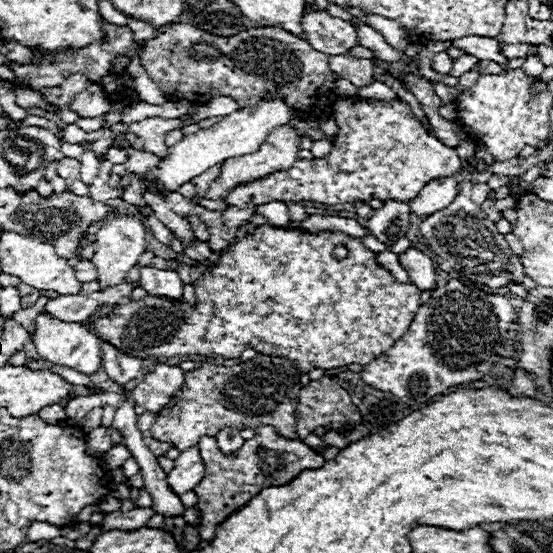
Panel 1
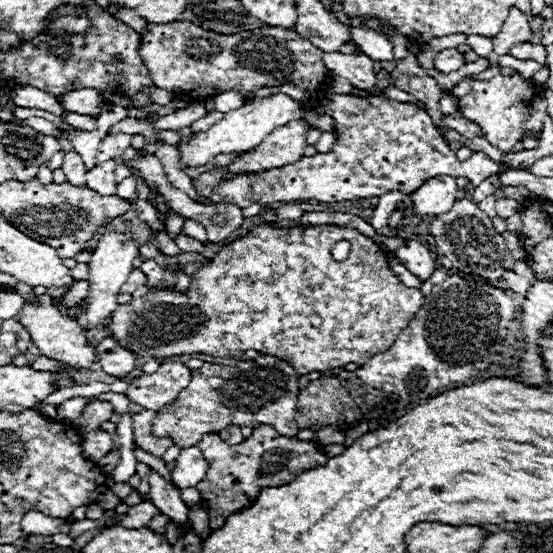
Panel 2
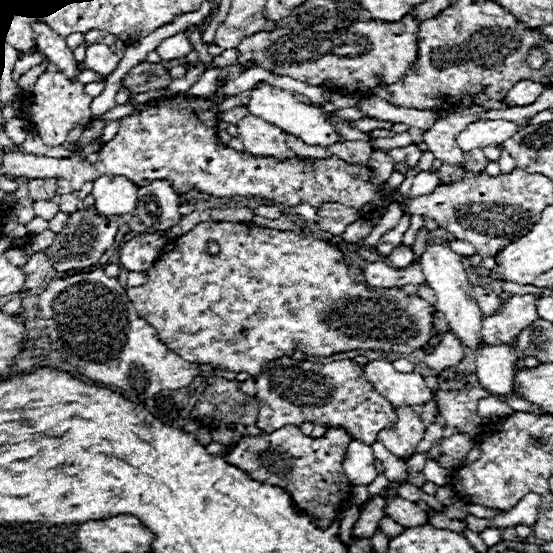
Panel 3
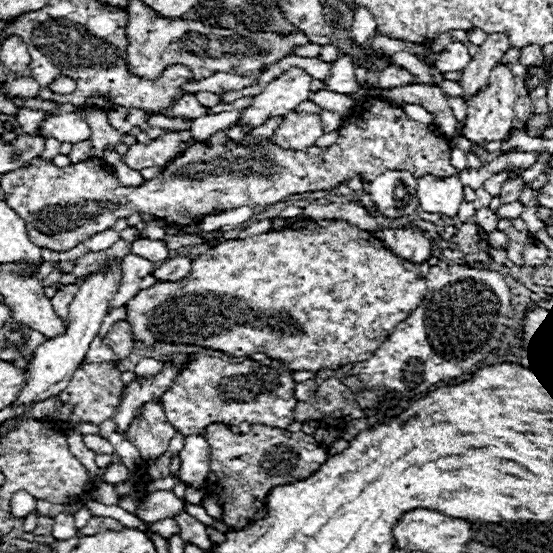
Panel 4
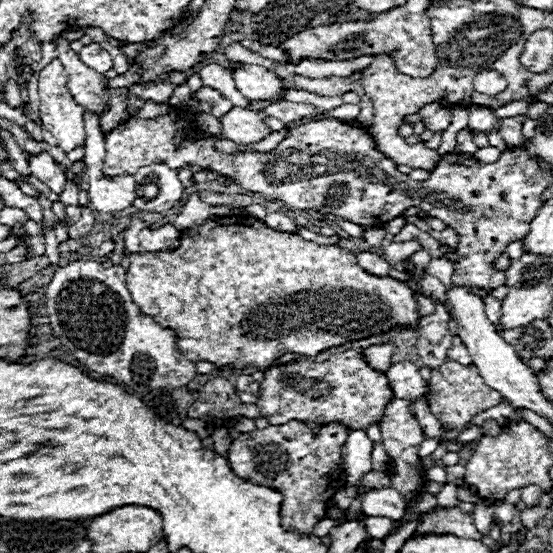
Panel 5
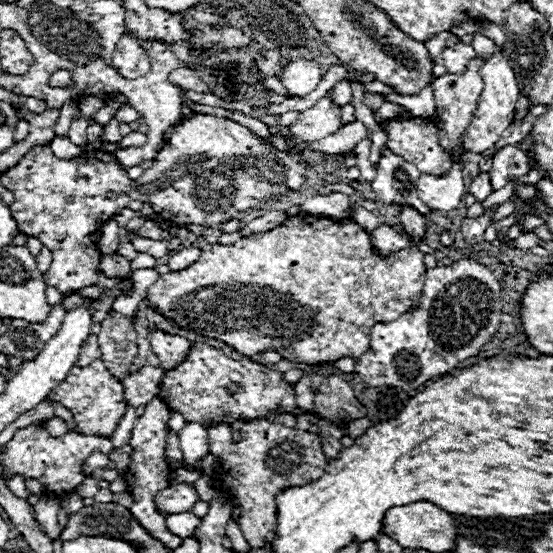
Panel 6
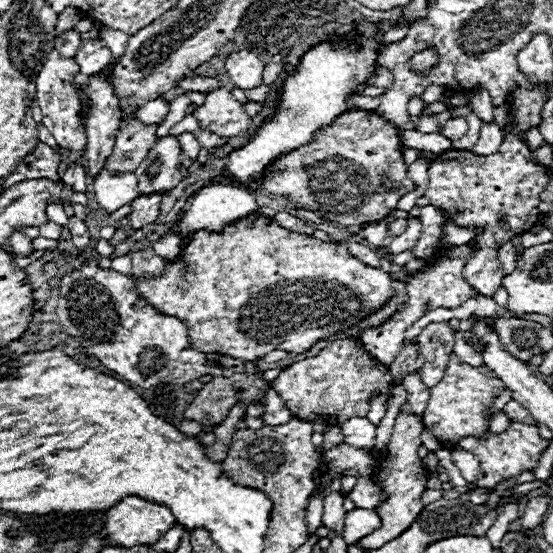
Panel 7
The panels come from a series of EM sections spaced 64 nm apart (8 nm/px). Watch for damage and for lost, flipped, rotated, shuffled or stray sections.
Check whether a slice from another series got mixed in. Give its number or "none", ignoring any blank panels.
none

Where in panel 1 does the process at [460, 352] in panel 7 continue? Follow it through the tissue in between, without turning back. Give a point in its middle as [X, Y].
[121, 368]

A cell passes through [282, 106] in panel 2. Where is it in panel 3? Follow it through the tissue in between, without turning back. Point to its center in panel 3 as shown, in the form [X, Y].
[273, 104]

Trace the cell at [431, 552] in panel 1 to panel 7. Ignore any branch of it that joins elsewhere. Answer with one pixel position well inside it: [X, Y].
[134, 522]

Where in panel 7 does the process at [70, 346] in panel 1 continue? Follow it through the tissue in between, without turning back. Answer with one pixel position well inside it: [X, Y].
[543, 283]

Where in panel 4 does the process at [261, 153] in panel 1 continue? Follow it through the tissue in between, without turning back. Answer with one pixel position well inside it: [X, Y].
[300, 131]

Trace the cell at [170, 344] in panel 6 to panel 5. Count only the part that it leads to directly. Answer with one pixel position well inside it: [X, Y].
[379, 356]

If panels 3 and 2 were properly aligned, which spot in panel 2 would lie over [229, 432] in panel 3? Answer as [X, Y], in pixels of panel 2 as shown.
[323, 432]

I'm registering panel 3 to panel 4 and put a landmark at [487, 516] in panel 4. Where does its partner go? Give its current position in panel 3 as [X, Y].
[65, 516]

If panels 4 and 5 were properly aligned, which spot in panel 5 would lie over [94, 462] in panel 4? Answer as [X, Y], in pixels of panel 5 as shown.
[458, 462]

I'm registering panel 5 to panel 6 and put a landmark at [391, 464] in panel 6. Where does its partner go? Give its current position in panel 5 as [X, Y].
[161, 464]

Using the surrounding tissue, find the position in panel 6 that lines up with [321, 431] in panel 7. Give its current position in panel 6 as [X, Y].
[231, 431]

